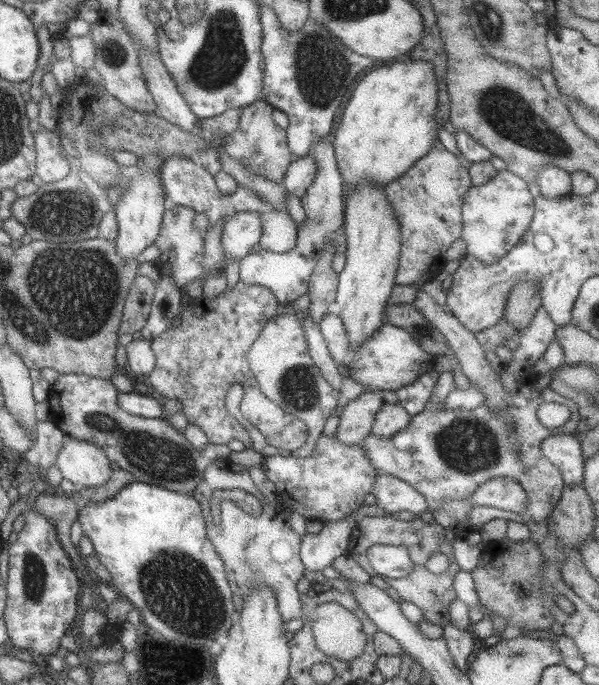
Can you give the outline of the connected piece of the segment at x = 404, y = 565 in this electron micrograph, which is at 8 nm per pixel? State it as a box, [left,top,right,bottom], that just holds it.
[366,544,413,579]

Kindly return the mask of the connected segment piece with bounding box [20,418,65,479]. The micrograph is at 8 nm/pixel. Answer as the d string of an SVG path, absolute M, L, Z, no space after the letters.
M51 418L46 421L36 421L35 433L35 444L20 457L24 462L29 462L37 469L37 477L44 479L47 469L55 462L65 435Z

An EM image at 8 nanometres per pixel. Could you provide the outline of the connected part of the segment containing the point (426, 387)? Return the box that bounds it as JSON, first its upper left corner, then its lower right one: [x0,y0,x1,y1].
[394,367,439,417]

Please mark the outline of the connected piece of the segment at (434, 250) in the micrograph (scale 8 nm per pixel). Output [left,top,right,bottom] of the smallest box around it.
[382,140,471,285]

